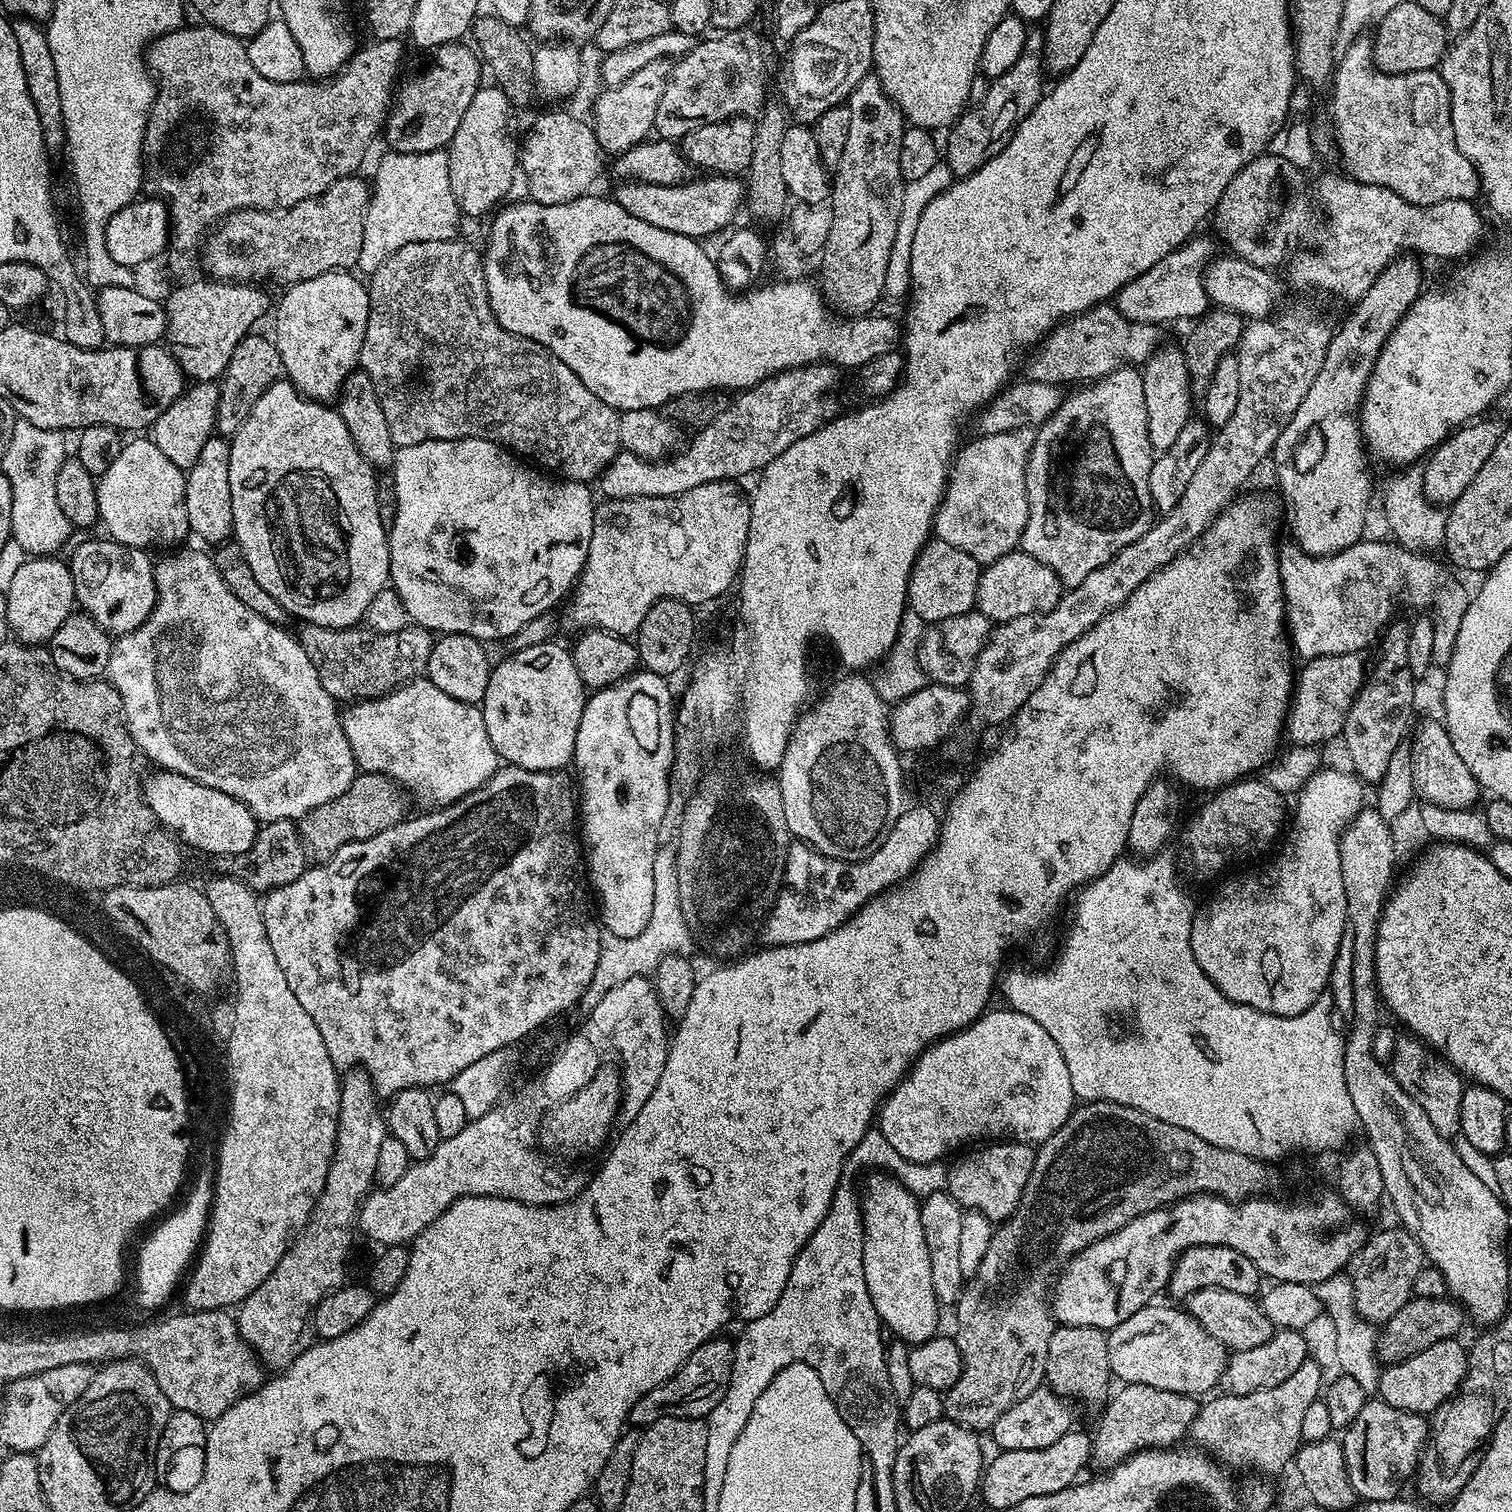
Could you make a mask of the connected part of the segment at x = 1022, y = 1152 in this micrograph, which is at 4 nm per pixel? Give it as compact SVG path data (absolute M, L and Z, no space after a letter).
M1011 1138L1003 1142L988 1142L981 1148L984 1149L980 1153L965 1151L961 1160L951 1161L946 1191L960 1208L981 1212L993 1222L1003 1222L1018 1206L1036 1161L1036 1153L1033 1145Z

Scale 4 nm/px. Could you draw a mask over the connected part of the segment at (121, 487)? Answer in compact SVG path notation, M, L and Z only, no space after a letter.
M133 437L120 449L112 464L97 479L96 494L99 521L106 526L107 535L118 541L119 544L129 545L132 548L153 550L156 546L175 547L185 537L188 538L191 528L186 513L185 500L185 471L171 462L158 446L149 437Z

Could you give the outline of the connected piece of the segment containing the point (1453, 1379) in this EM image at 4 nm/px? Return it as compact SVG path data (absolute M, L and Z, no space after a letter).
M1456 1338L1434 1342L1434 1346L1426 1346L1426 1350L1402 1362L1387 1365L1380 1374L1379 1399L1398 1410L1421 1414L1430 1414L1442 1406L1442 1402L1460 1391L1464 1375L1468 1373L1468 1353L1460 1342Z

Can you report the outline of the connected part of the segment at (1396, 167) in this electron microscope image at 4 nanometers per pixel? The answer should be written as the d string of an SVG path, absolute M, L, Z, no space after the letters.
M1367 35L1355 37L1343 52L1344 57L1332 80L1330 117L1334 125L1338 156L1340 152L1344 159L1343 171L1363 184L1386 186L1411 204L1437 204L1447 200L1475 201L1482 192L1480 176L1470 158L1458 150L1450 118L1450 94L1439 71L1418 70L1406 74L1380 72L1372 60L1372 41Z

